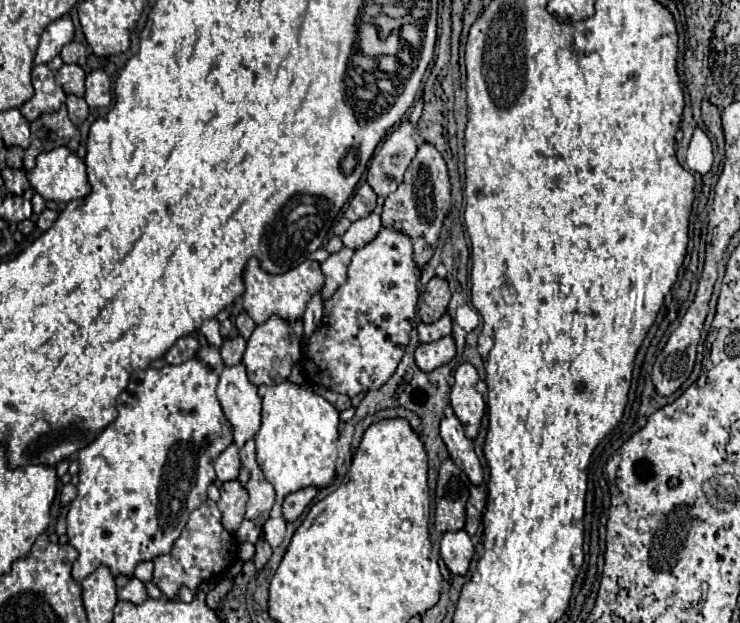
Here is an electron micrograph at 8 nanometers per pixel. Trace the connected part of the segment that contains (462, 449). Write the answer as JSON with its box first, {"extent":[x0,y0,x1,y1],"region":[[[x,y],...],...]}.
{"extent":[441,416,483,486],"region":[[[449,416],[441,420],[441,438],[451,454],[451,460],[455,460],[459,468],[463,468],[463,472],[469,476],[469,482],[473,486],[481,486],[483,484],[481,462],[475,454],[473,442],[465,436],[463,426],[457,420],[457,416]]]}

